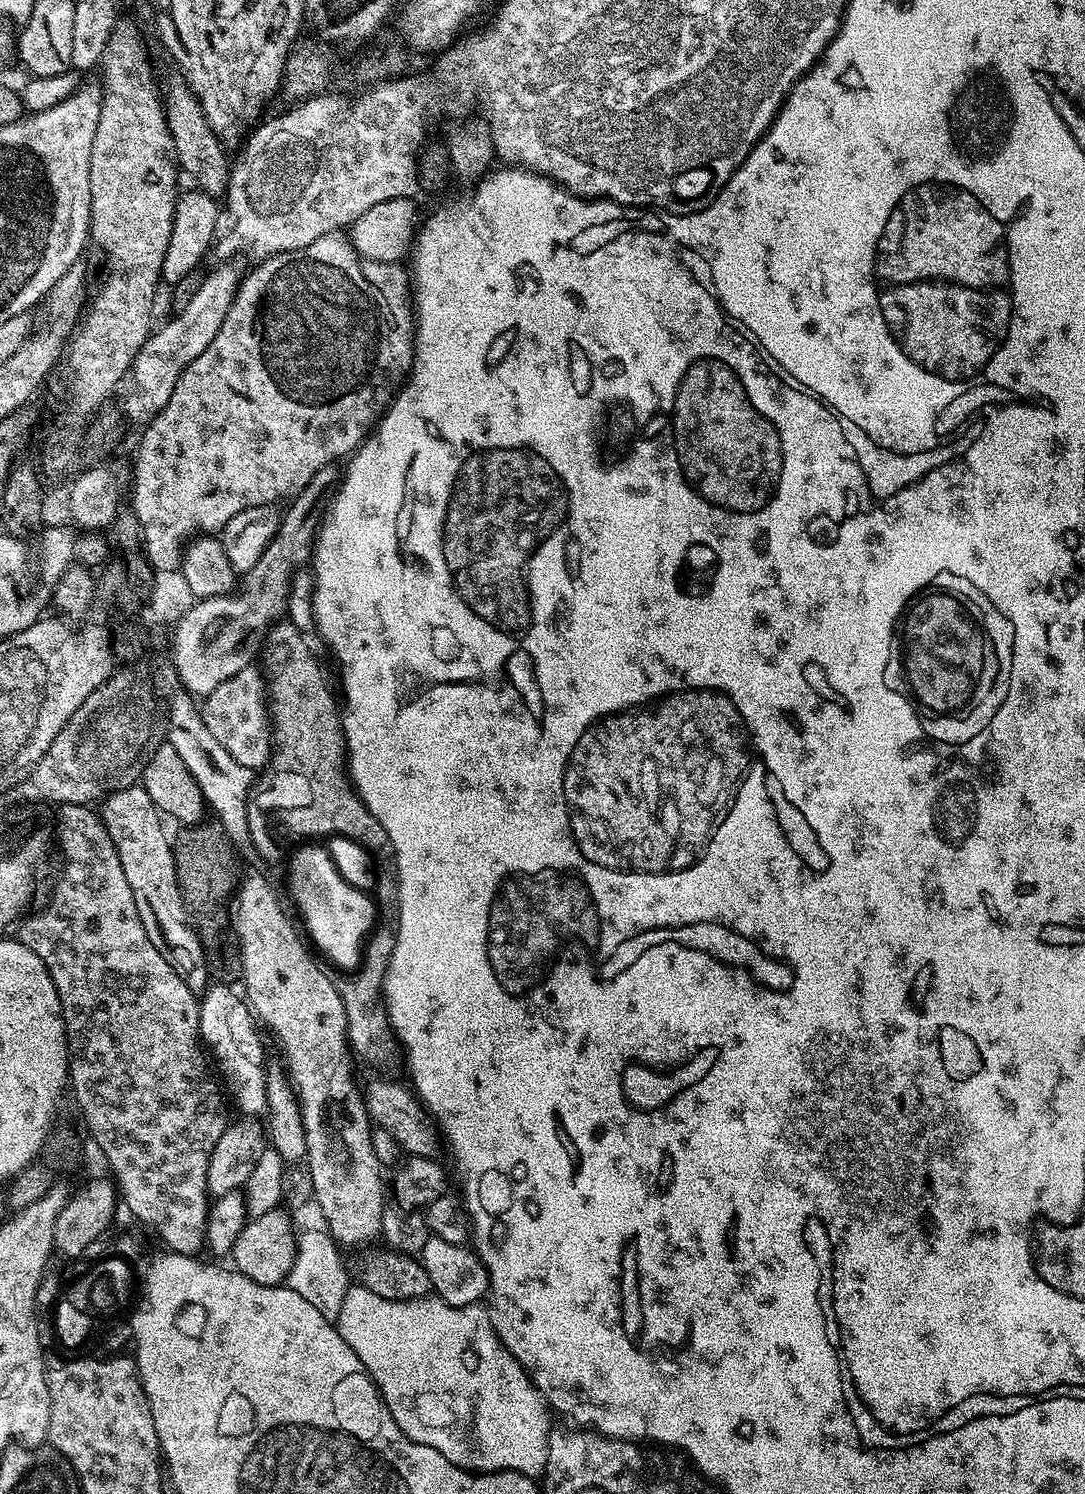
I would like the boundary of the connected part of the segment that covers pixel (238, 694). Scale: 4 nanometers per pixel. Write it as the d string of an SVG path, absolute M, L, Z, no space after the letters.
M251 664L216 686L200 706L203 722L216 741L232 754L238 764L253 770L266 766L272 755L272 736L264 702L263 673Z

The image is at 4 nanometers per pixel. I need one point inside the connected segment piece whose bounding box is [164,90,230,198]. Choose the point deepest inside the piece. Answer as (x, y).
(196, 148)

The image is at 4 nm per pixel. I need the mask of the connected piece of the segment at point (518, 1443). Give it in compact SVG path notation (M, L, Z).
M366 1286L349 1287L345 1297L342 1298L341 1310L339 1310L334 1321L340 1337L358 1354L362 1366L368 1372L368 1377L376 1385L380 1392L380 1397L384 1399L384 1405L390 1410L394 1422L408 1436L409 1440L418 1442L422 1446L430 1446L438 1450L450 1462L454 1462L459 1468L477 1474L497 1474L499 1472L517 1472L523 1476L533 1478L543 1477L546 1458L548 1457L548 1434L550 1423L548 1424L548 1412L550 1405L544 1398L543 1392L537 1390L532 1383L529 1373L524 1371L524 1367L510 1354L510 1350L504 1347L500 1341L500 1335L496 1333L496 1327L492 1324L492 1313L483 1303L477 1302L466 1306L450 1306L445 1300L440 1299L435 1294L419 1296L413 1300L387 1300L378 1294L374 1294Z

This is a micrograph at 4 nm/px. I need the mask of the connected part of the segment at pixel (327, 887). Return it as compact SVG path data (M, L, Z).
M302 844L288 862L288 892L302 911L304 926L313 944L330 964L343 971L357 969L362 960L362 940L376 918L376 908L367 891L356 889L338 872L325 845Z

